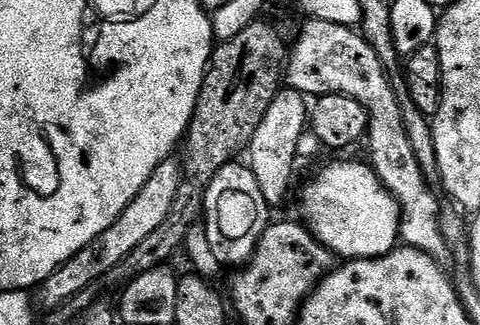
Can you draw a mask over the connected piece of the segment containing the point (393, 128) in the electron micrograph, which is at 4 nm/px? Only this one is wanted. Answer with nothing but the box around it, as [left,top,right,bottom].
[284,18,448,261]

